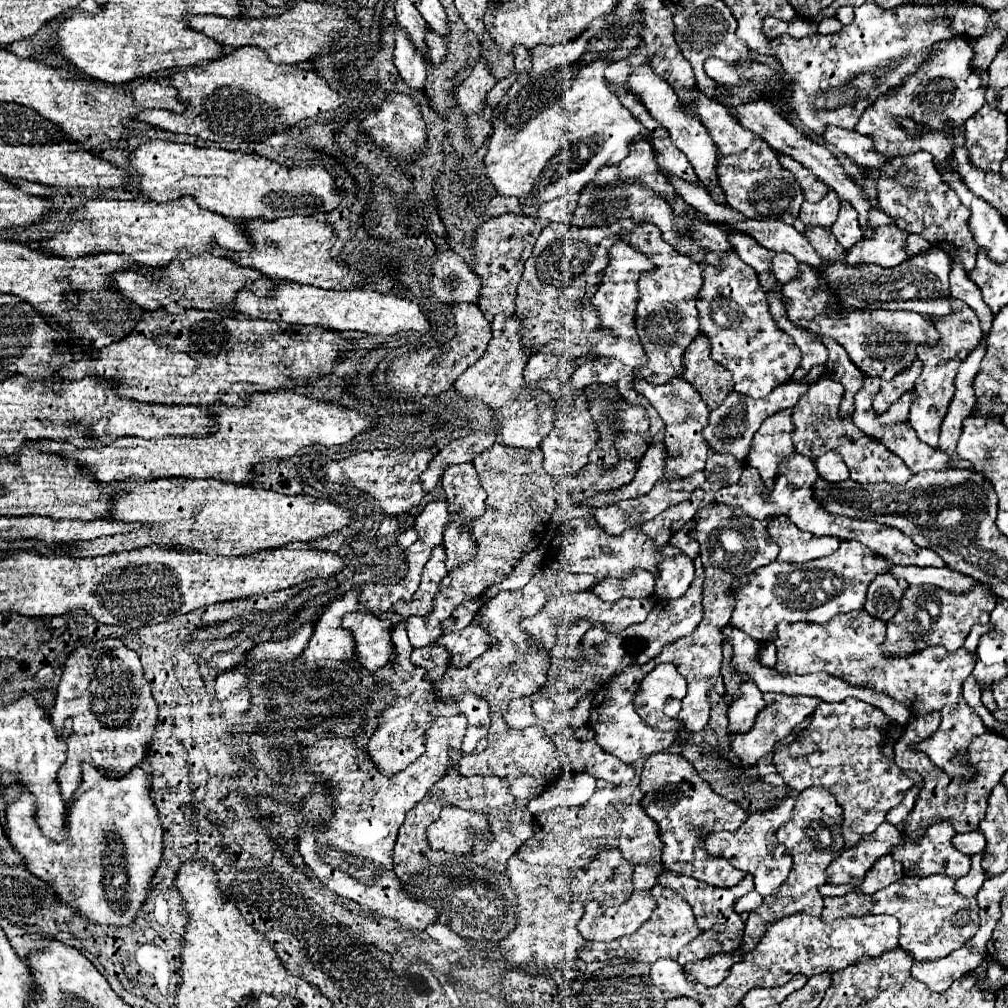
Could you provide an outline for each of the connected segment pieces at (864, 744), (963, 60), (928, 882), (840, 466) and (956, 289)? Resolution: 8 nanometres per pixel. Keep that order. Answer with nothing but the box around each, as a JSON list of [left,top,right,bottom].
[[773,697,915,859],[855,37,989,163],[821,875,979,963],[815,451,849,483],[949,263,993,335]]

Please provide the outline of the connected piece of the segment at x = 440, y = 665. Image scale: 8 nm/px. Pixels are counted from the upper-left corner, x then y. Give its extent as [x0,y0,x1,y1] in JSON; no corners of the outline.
[411,641,451,681]

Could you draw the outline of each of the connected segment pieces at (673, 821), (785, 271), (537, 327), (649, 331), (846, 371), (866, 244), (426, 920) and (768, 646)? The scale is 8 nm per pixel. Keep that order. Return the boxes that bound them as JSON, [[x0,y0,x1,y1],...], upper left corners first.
[[639,753,749,887],[771,255,799,285],[517,223,623,349],[627,223,703,383],[823,337,863,415],[847,225,909,267],[291,715,467,929],[759,643,777,669]]

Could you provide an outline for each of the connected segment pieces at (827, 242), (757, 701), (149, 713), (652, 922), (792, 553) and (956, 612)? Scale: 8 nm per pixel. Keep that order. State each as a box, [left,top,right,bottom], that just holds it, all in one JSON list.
[[805,227,845,261],[727,681,765,737],[51,639,159,805],[579,887,701,963],[767,519,841,563],[881,583,997,655]]

